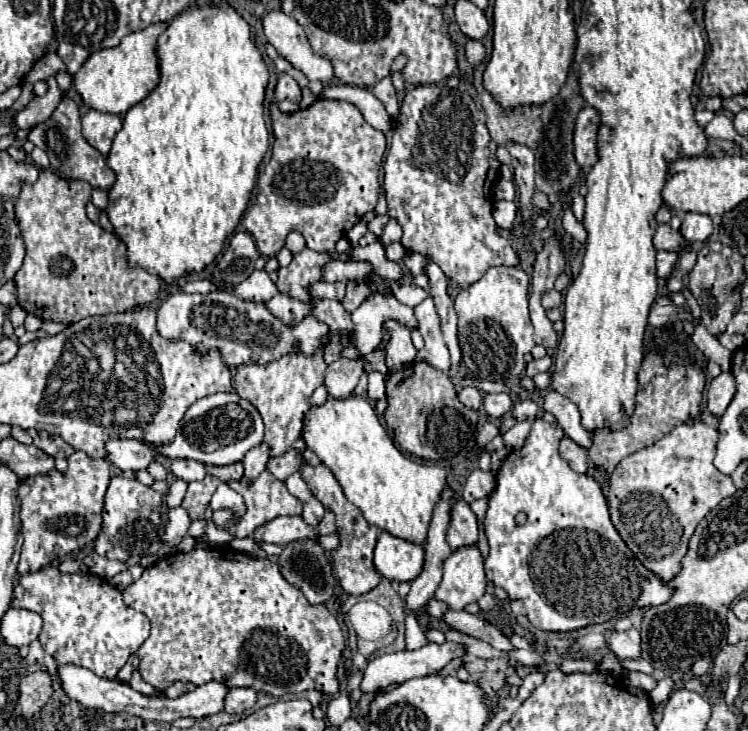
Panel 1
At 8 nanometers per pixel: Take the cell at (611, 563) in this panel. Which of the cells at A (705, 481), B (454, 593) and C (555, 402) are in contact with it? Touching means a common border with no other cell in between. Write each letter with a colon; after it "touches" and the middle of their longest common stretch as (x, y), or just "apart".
A: touches (627, 544)
B: touches (484, 572)
C: touches (562, 428)

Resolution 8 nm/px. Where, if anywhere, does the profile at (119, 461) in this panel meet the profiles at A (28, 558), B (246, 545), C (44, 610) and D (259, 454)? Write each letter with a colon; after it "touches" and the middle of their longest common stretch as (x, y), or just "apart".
A: touches (109, 462)
B: apart
C: apart
D: apart

